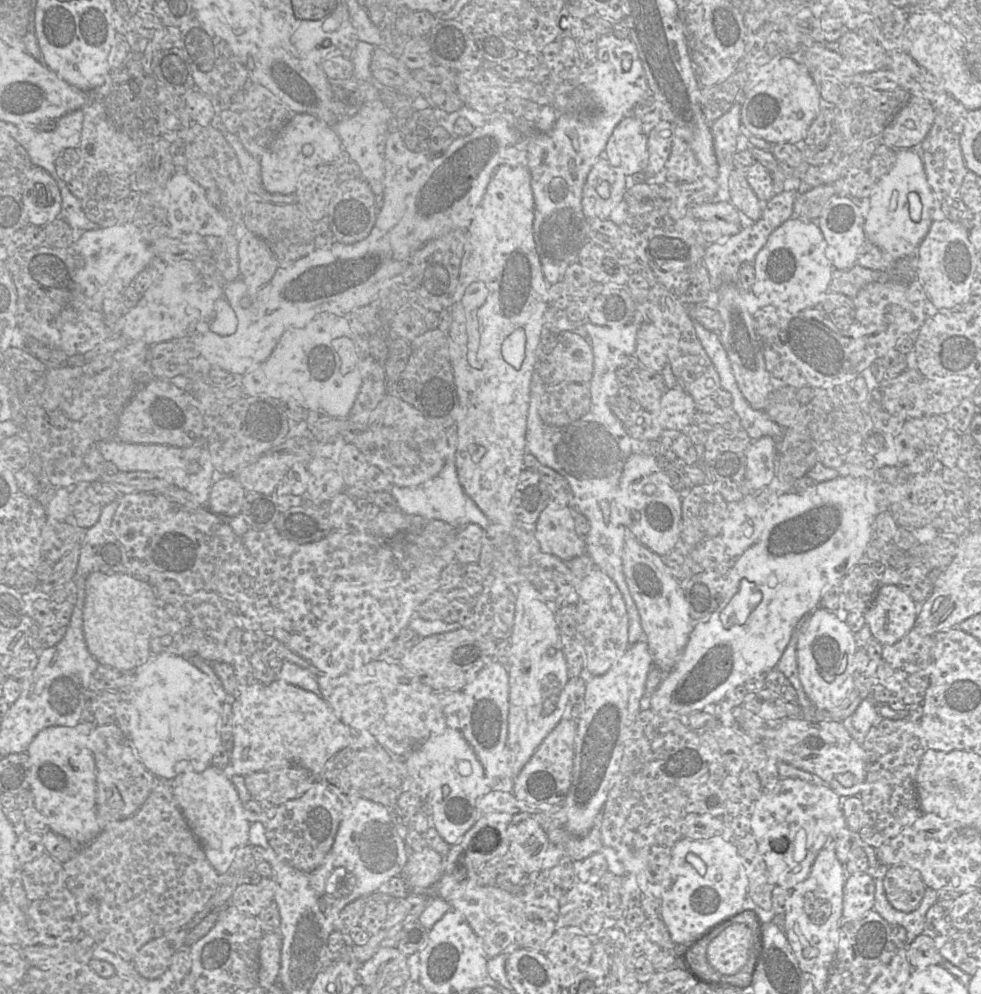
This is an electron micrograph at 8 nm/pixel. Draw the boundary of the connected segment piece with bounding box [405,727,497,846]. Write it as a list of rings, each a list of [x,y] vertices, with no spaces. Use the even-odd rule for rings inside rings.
[[[446,727],[442,734],[428,738],[405,760],[407,777],[425,784],[427,802],[431,807],[431,823],[450,845],[456,844],[473,826],[478,815],[480,799],[494,789],[497,782],[489,780],[475,752],[458,729]],[[468,760],[472,767],[469,775],[460,775],[457,763]]]

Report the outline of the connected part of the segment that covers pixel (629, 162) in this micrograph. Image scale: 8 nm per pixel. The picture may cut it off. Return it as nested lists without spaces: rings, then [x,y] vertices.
[[[629,114],[613,130],[603,156],[612,166],[631,176],[641,170],[645,155],[648,151],[643,123]]]

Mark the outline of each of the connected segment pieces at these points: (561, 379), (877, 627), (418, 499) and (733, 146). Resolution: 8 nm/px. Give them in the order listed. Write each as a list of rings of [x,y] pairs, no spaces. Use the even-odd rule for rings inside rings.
[[[573,332],[558,335],[557,344],[551,352],[554,369],[551,380],[555,383],[586,383],[593,374],[593,352],[589,341]]]
[[[880,585],[865,612],[872,638],[882,645],[903,639],[915,627],[920,605],[899,585]]]
[[[453,436],[449,437],[449,440],[446,462],[437,476],[416,487],[397,485],[390,487],[389,492],[395,498],[399,510],[414,520],[413,530],[422,527],[427,520],[434,519],[441,520],[457,528],[461,528],[468,523],[475,523],[482,529],[486,529],[491,524],[475,502],[465,493],[459,482]]]
[[[734,103],[731,109],[711,122],[714,150],[718,160],[719,172],[716,178],[718,184],[717,197],[729,200],[728,179],[734,167],[734,154],[737,151],[737,141],[741,134],[742,103]]]

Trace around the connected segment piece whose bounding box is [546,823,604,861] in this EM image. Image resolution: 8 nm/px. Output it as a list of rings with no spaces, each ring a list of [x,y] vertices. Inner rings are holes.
[[[598,823],[583,835],[573,835],[565,827],[546,830],[549,842],[574,861],[582,861],[593,853],[601,852],[603,846]]]

